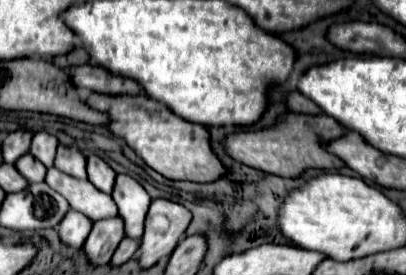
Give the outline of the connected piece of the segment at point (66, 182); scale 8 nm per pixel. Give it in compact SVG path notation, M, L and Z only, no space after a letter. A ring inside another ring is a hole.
M50 168L46 172L44 182L50 184L52 190L62 194L72 210L82 212L92 222L116 216L114 200L110 200L110 194L98 192L88 180L74 180L72 176L66 176L64 172Z

